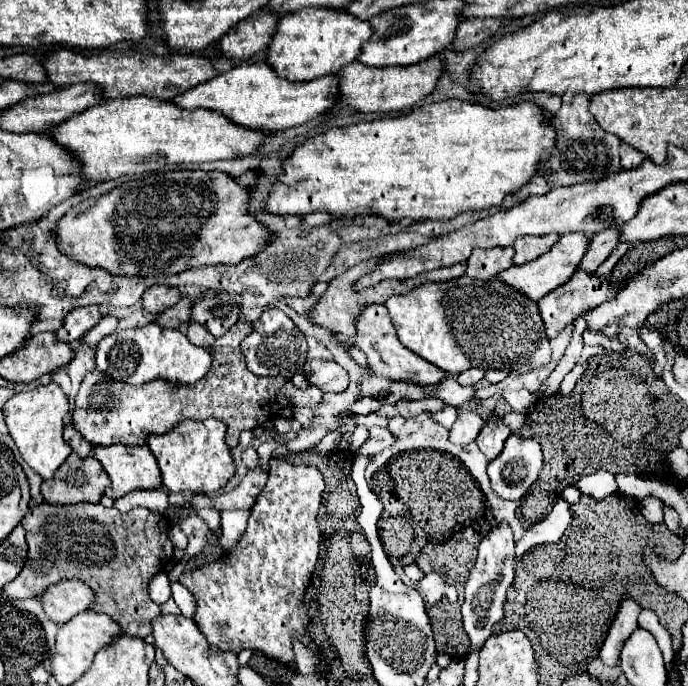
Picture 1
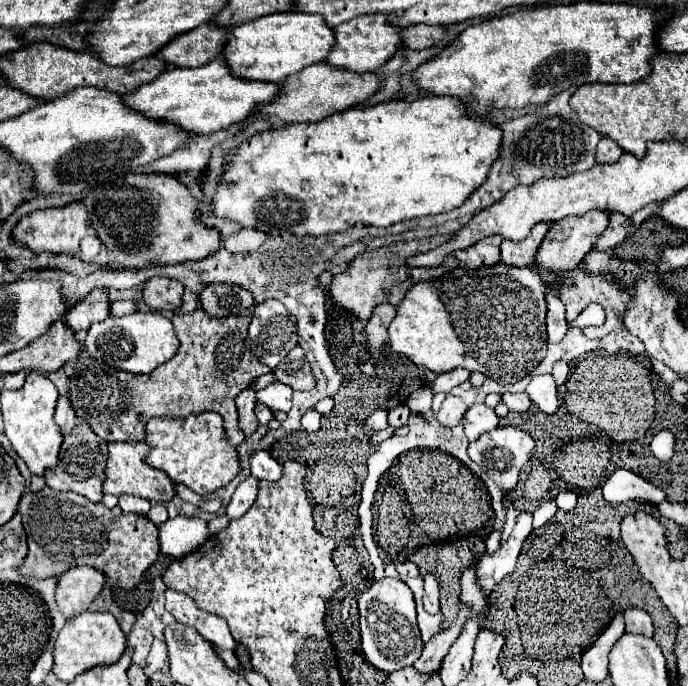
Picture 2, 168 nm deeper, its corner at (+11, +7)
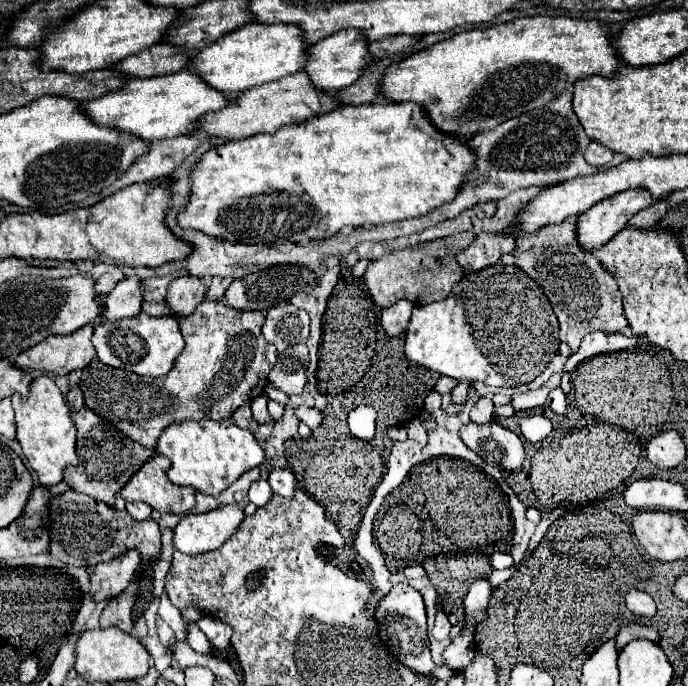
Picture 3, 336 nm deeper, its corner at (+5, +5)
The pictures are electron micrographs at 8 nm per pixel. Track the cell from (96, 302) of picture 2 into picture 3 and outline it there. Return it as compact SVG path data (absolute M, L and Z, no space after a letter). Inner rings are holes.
M124 278L116 284L116 288L104 298L102 304L102 322L112 322L120 318L130 318L140 312L142 304L142 286L138 278Z

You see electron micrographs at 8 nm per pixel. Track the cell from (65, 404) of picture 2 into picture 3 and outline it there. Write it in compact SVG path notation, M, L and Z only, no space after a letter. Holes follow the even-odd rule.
M78 386L72 388L72 390L66 394L66 404L68 404L68 408L70 408L72 412L84 406L84 398L82 398L82 392L80 392Z

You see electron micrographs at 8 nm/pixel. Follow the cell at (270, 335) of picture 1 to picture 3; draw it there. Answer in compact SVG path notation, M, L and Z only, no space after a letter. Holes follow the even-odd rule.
M286 302L268 310L262 334L270 344L276 346L278 352L284 352L286 348L300 344L308 338L308 326L308 312Z

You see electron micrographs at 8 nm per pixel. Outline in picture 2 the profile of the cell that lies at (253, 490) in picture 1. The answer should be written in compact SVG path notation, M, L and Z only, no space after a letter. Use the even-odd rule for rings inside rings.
M163 504L152 505L147 514L147 517L156 525L162 524L169 518L168 511Z

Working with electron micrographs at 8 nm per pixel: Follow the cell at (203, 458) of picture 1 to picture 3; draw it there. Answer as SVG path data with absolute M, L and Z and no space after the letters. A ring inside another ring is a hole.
M200 420L186 424L170 424L158 438L158 454L164 454L172 466L166 476L178 486L192 486L206 496L218 496L234 484L244 472L264 462L264 450L250 430L238 428L230 420Z

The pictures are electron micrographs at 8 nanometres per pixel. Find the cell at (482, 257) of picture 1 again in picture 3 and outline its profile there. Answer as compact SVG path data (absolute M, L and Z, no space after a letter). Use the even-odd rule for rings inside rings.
M480 234L476 240L458 254L458 262L464 272L476 272L496 264L502 254L512 252L516 247L515 237L508 234Z

